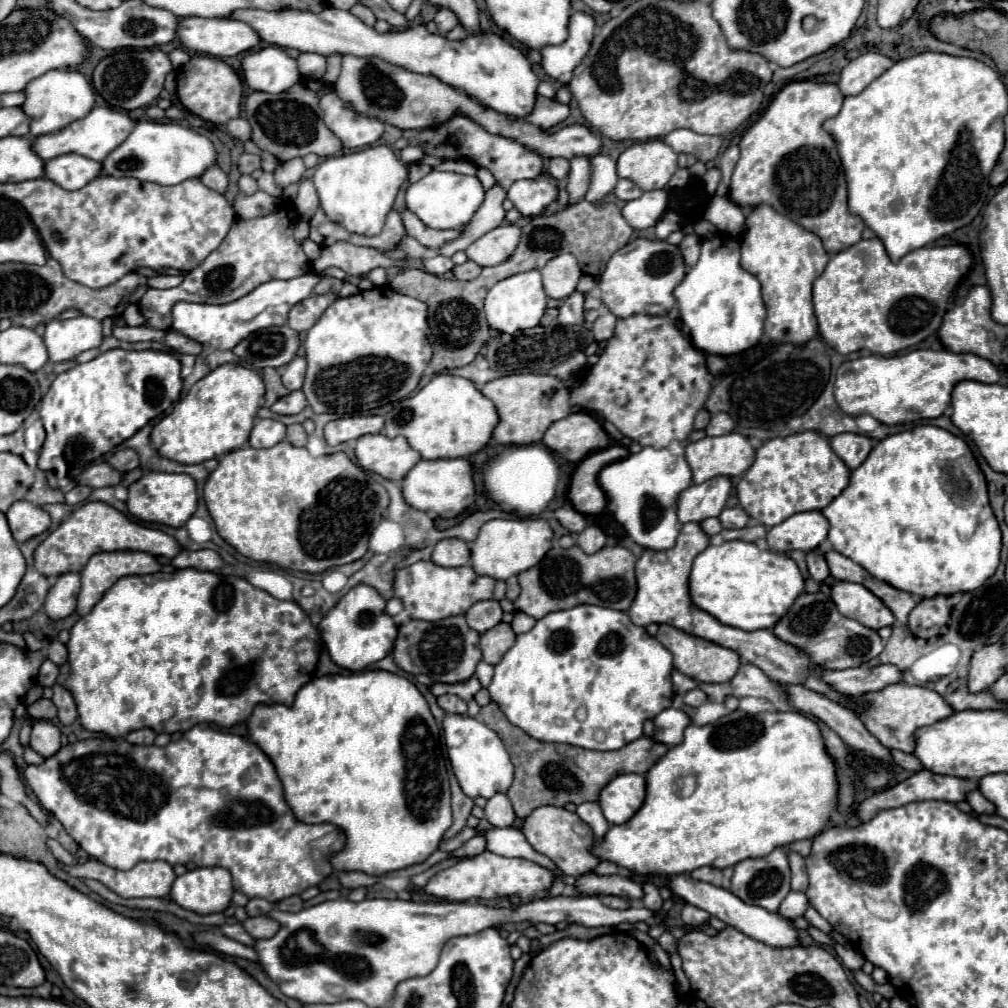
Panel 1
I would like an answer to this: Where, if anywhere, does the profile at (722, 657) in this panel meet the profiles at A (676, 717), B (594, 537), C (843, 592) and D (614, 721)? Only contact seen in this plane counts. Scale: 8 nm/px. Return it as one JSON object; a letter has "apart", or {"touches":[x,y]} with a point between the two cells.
{"A":"apart","B":"apart","C":"apart","D":{"touches":[667,649]}}

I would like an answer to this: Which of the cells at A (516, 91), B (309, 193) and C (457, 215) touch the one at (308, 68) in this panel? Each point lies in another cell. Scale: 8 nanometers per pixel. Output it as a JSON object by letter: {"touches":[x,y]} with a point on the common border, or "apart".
{"A":{"touches":[313,52]},"B":"apart","C":"apart"}

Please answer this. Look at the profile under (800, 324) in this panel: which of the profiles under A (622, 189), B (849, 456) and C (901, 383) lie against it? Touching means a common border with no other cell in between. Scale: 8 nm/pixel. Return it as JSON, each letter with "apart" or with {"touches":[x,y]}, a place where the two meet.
{"A":"apart","B":"apart","C":"apart"}

